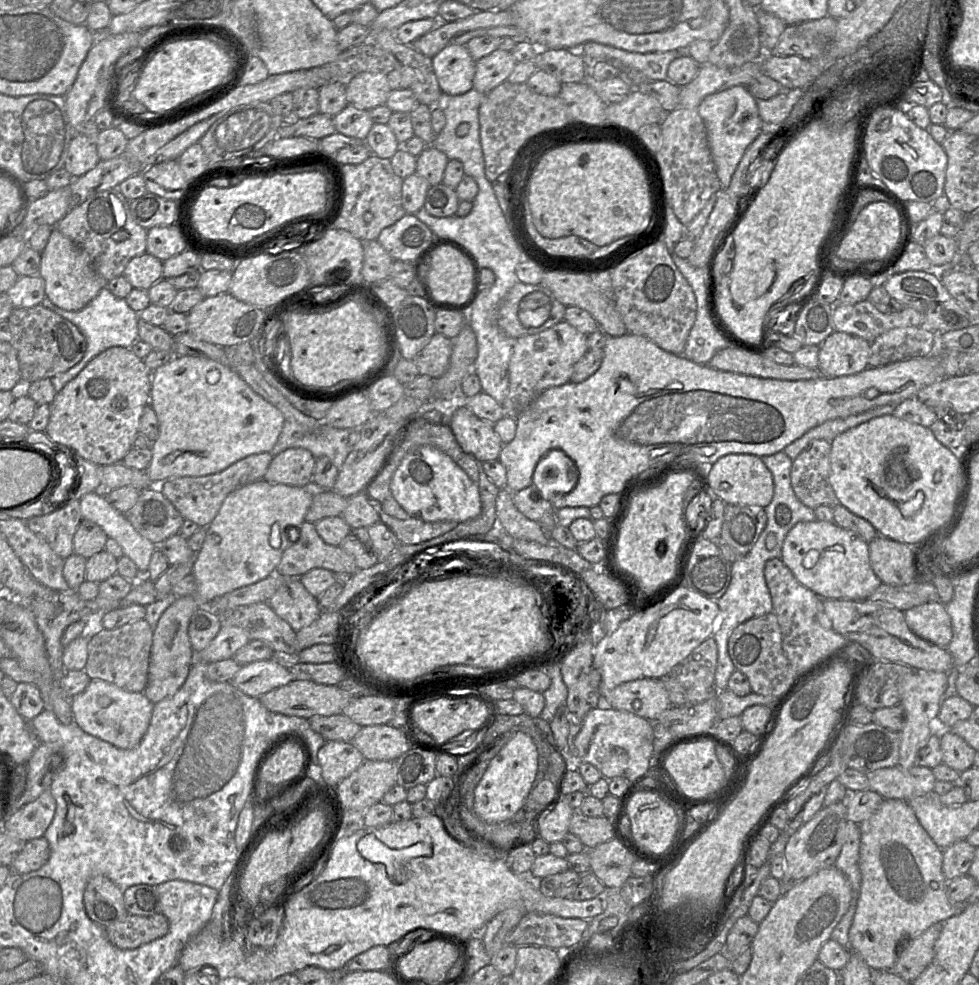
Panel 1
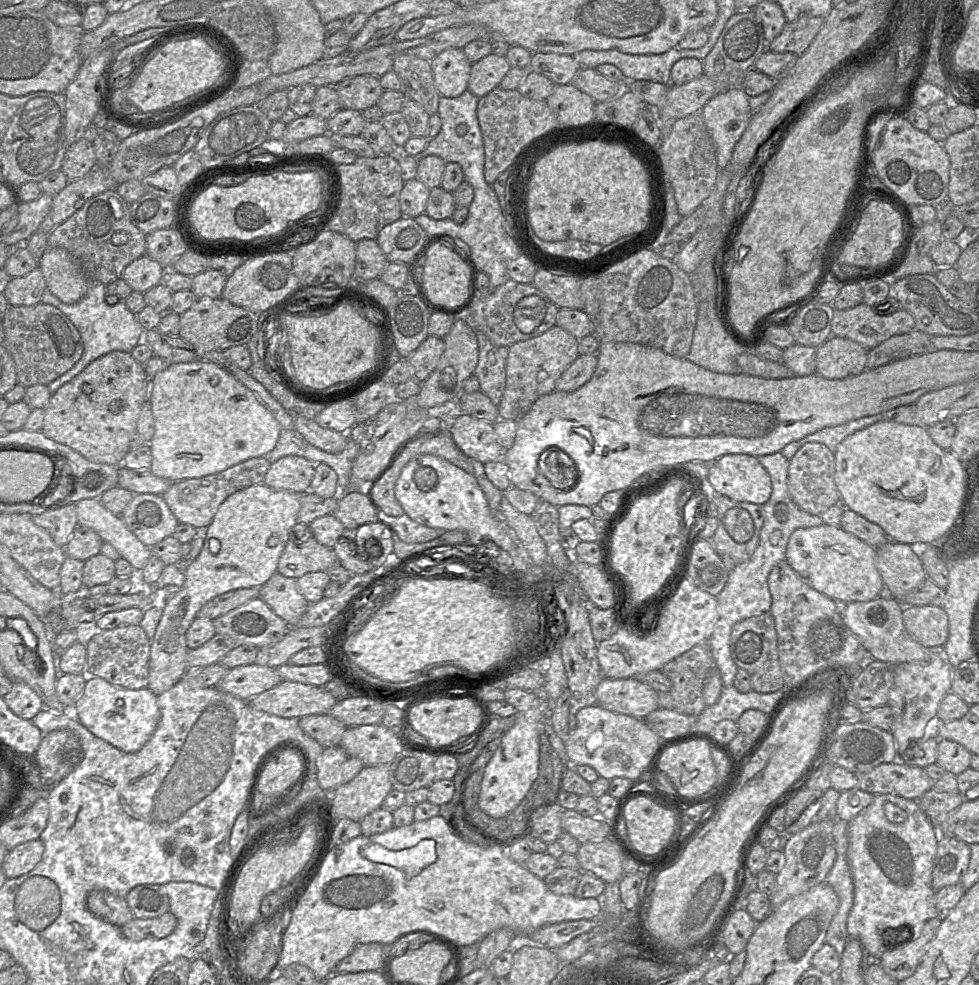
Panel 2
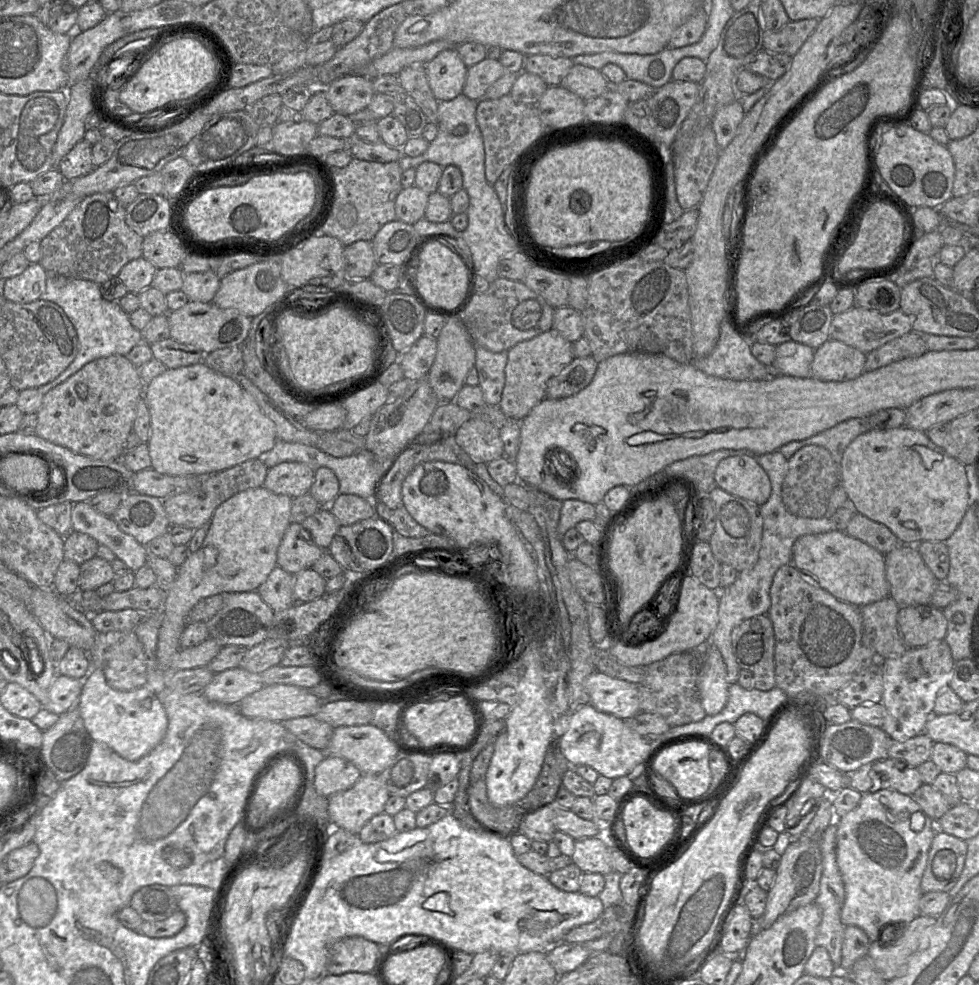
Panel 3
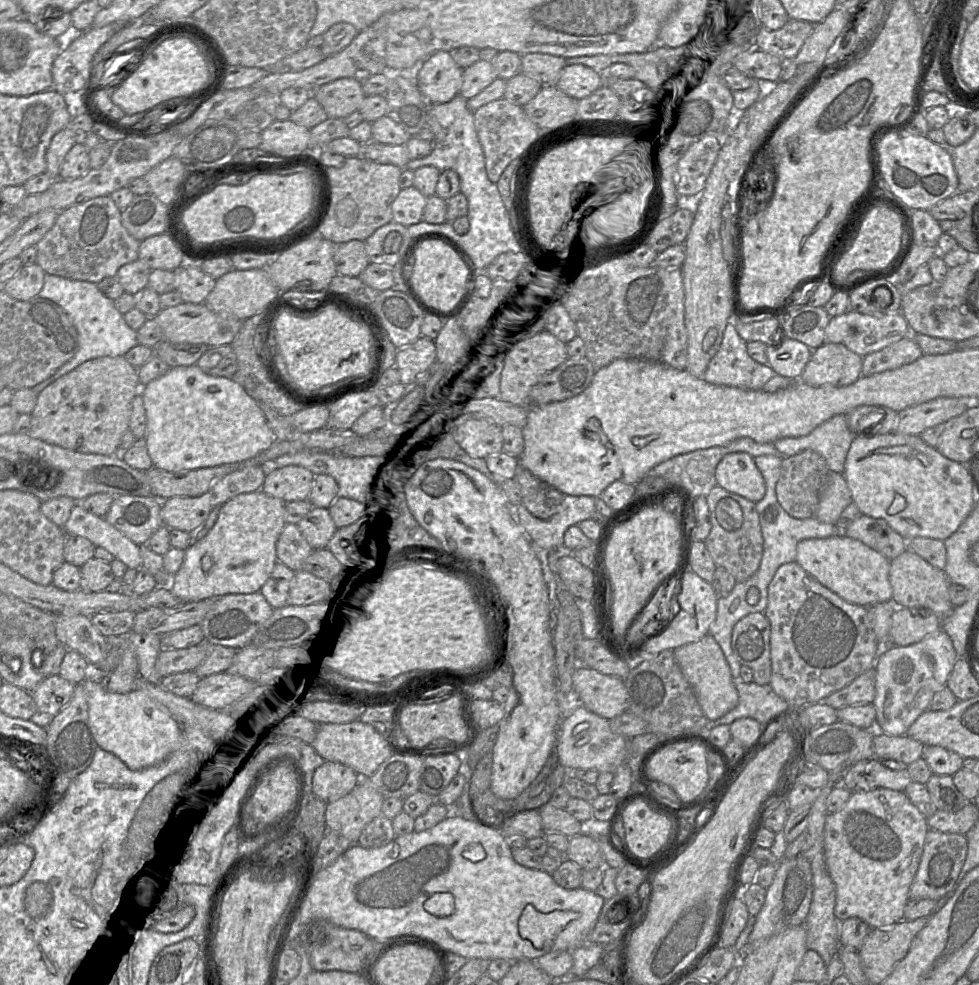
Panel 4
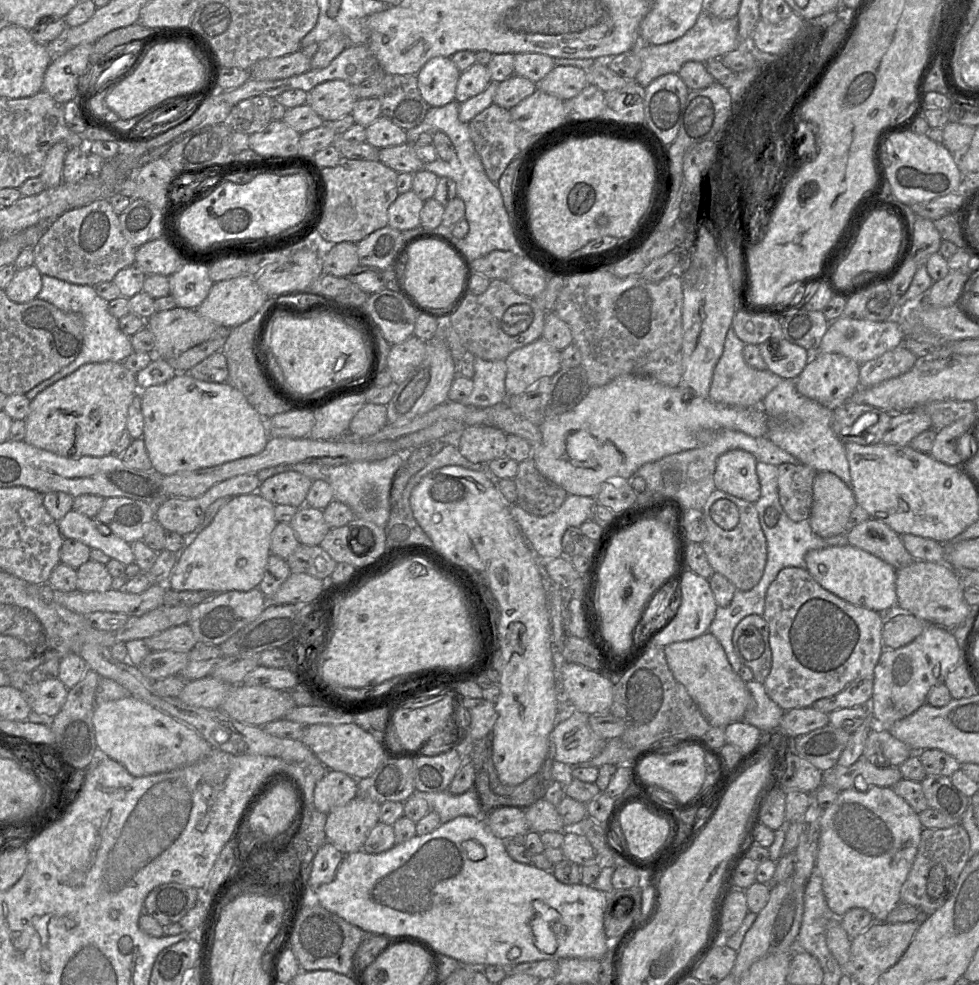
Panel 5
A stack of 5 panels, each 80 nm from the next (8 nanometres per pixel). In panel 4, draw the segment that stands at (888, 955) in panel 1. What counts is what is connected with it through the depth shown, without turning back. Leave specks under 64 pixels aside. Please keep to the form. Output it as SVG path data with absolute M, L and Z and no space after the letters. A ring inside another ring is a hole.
M876 788L852 792L844 807L826 817L823 852L835 885L834 915L840 921L858 917L871 928L904 920L910 887L917 873L927 832L927 818L904 791Z

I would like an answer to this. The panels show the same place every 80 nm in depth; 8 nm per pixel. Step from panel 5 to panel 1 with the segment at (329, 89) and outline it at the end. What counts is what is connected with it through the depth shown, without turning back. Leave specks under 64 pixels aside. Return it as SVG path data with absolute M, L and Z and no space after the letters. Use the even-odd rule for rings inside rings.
M363 72L345 81L348 105L371 110L384 105L391 92L386 72Z

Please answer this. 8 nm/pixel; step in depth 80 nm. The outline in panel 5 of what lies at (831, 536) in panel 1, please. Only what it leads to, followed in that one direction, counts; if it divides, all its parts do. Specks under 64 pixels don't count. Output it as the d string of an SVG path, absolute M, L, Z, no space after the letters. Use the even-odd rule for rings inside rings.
M850 544L810 550L805 554L804 567L824 589L853 605L886 613L897 604L896 569L873 554Z

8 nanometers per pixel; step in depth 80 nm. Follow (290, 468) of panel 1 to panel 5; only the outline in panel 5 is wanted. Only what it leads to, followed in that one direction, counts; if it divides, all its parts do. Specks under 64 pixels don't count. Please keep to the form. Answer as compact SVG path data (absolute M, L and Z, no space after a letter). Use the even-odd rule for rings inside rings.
M297 471L277 473L261 482L257 492L274 505L301 507L306 504L306 497L312 480Z

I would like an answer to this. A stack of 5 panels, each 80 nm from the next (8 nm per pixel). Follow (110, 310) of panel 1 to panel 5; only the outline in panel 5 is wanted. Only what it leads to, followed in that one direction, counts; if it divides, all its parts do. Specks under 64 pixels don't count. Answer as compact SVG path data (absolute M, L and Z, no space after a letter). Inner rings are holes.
M43 274L42 288L37 295L37 298L45 300L56 306L63 312L73 312L81 314L84 322L83 344L81 351L76 359L52 377L42 381L25 395L31 401L41 391L48 386L54 384L58 380L68 376L76 371L80 366L87 363L99 362L122 362L132 353L133 347L131 336L123 333L119 327L119 319L115 318L108 309L108 301L101 298L91 285L73 284L58 278Z

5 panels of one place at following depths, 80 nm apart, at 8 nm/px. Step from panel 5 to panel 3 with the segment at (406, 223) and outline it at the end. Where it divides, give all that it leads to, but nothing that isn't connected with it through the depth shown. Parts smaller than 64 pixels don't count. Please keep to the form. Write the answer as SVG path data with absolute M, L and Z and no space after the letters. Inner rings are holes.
M416 185L402 188L395 200L396 220L413 225L424 218L428 196Z

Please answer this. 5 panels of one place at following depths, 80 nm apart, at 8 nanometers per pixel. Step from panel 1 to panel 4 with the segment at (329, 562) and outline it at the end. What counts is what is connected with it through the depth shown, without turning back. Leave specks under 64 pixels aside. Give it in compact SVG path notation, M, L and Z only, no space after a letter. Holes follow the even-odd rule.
M287 523L276 542L277 560L296 572L302 569L312 551L297 524Z

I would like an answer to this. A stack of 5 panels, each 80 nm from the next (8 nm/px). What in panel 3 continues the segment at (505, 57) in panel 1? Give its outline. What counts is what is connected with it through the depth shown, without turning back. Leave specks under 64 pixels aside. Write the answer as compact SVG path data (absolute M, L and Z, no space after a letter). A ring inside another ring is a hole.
M485 58L468 67L462 94L471 100L479 101L484 98L488 88L505 73L499 60Z

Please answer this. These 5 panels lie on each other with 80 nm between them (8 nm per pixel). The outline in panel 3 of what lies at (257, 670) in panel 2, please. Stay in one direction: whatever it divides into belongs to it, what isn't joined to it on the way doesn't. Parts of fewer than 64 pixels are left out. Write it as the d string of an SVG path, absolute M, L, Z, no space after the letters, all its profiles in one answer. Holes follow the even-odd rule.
M237 667L215 673L202 694L211 702L238 705L246 696L264 686L259 674Z

